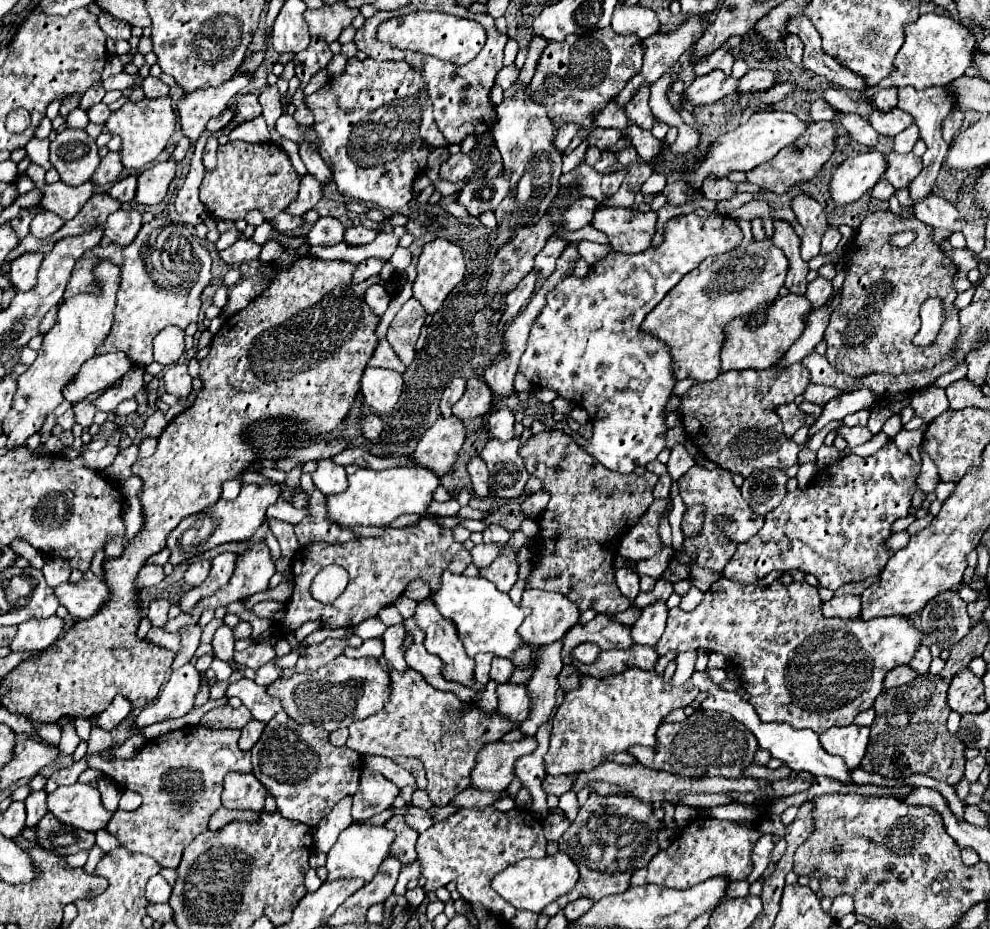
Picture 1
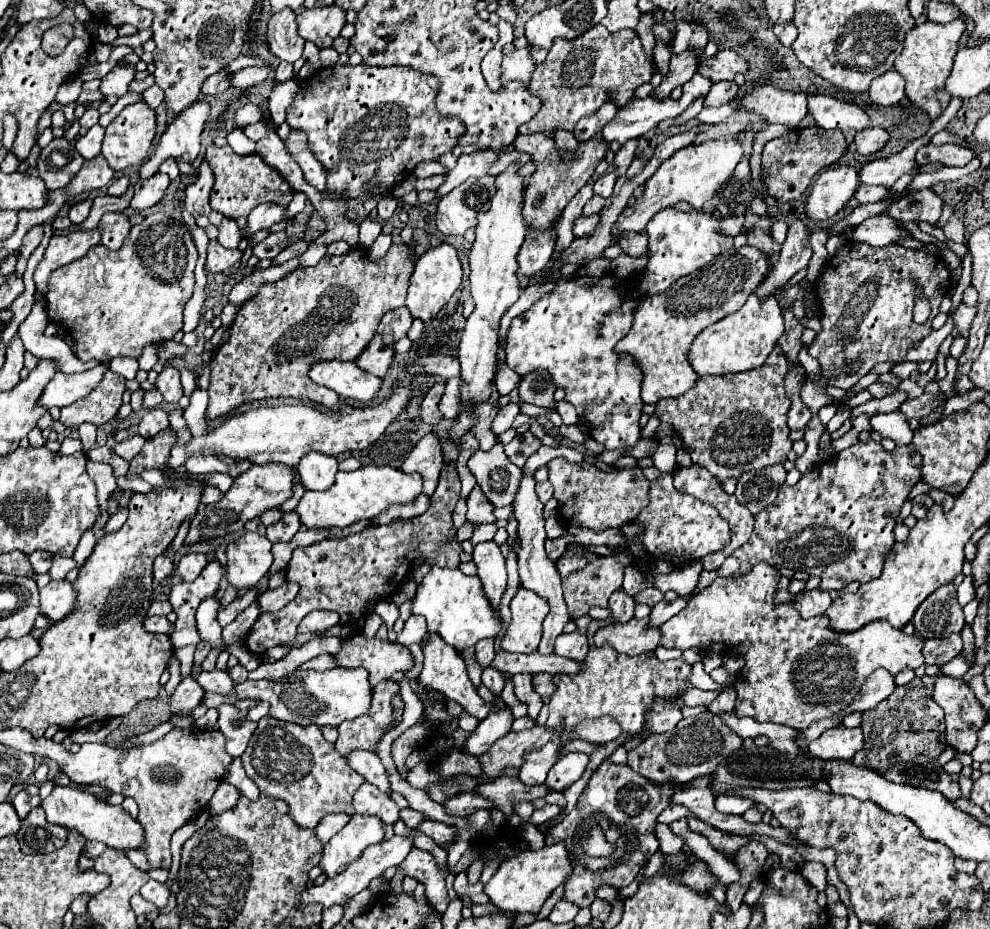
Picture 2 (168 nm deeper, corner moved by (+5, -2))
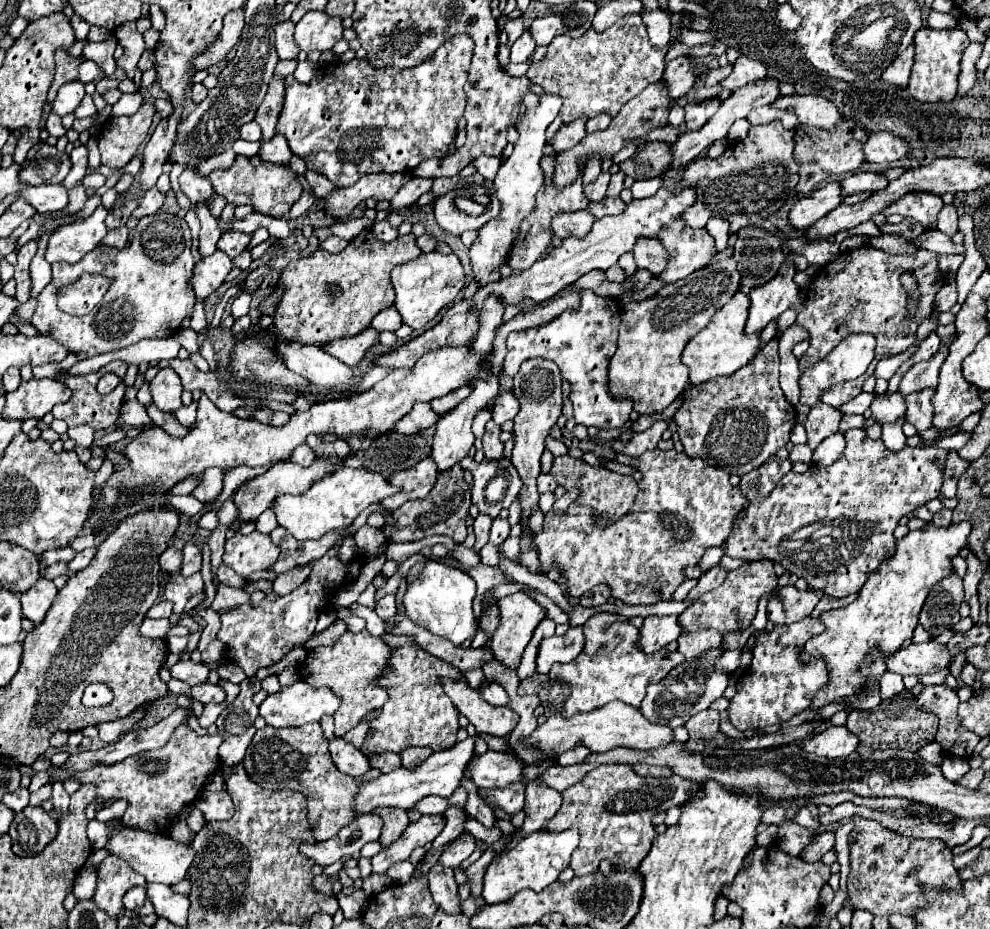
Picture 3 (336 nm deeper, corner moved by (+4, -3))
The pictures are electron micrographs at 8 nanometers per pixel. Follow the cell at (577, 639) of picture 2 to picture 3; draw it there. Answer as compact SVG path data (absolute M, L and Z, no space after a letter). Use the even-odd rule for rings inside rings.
M582 626L570 627L564 635L545 637L539 645L537 671L549 673L553 663L569 663L583 651L585 637Z

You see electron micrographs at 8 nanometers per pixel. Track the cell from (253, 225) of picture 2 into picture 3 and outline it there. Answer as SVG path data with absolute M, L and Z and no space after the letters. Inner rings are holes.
M227 231L221 235L219 239L219 247L221 251L225 251L231 259L235 259L251 241L253 233L243 233L243 231Z

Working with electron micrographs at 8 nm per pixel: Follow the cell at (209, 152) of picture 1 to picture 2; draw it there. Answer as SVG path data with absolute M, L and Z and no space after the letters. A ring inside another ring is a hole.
M202 162L200 168L198 168L198 180L196 180L196 184L188 186L184 190L184 194L186 194L186 210L194 216L196 224L206 230L208 238L216 240L218 238L218 228L212 226L212 222L208 220L208 214L210 214L208 196L210 196L212 184L214 184L214 176L210 172L210 166L206 162Z

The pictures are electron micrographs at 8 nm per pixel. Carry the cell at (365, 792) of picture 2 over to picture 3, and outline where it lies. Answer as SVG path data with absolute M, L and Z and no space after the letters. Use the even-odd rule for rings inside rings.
M385 807L385 809L375 809L373 813L381 815L381 819L383 819L383 831L381 831L381 837L379 837L383 847L387 843L397 841L403 835L403 831L407 829L407 825L409 825L407 811L399 811L395 807Z

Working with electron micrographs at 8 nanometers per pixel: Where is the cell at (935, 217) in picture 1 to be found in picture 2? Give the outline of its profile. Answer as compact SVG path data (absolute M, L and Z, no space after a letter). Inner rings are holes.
M916 190L906 194L902 200L892 202L884 214L894 220L924 220L928 224L936 224L942 212L942 198L932 190Z

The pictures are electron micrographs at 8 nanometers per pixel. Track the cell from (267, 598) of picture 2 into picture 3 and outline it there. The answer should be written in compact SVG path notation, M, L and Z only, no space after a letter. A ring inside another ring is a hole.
M305 565L305 567L301 567L301 569L291 569L291 571L287 571L287 573L281 573L281 575L275 579L275 583L273 583L275 595L283 597L283 595L295 591L295 589L307 579L309 569L311 569L311 567Z

